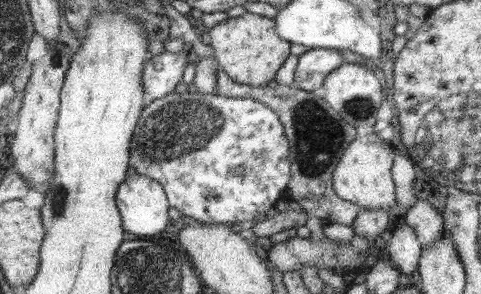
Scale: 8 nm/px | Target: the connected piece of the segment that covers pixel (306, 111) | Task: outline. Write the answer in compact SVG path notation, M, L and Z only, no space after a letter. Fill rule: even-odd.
M221 67L217 69L217 77L220 96L255 99L271 106L271 109L279 114L291 143L290 157L293 169L289 185L291 199L323 222L352 226L362 207L337 194L333 176L346 149L357 138L358 129L341 117L341 114L323 98L322 92L307 91L297 86L253 87L235 81Z

